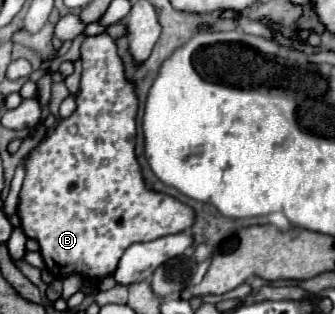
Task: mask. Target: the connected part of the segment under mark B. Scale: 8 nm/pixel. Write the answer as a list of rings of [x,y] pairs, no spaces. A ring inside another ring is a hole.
[[[108,34],[88,36],[82,44],[82,80],[76,106],[74,114],[62,120],[50,136],[26,154],[26,176],[18,196],[18,216],[24,234],[38,242],[42,260],[54,276],[66,278],[78,274],[84,280],[102,280],[116,272],[118,260],[128,246],[188,230],[194,222],[194,210],[172,196],[146,188],[142,180],[134,154],[138,98],[134,86],[124,78],[122,60]]]

